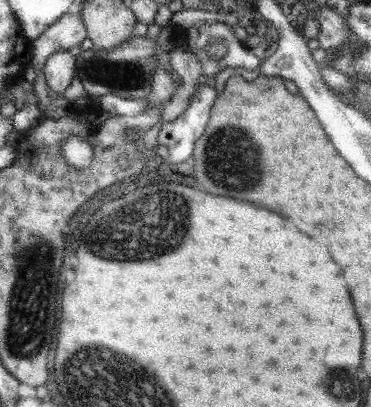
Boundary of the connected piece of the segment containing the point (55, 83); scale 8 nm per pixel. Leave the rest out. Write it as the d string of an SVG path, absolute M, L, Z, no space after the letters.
M57 50L47 59L44 65L44 75L51 95L62 96L71 85L76 72L75 51Z

